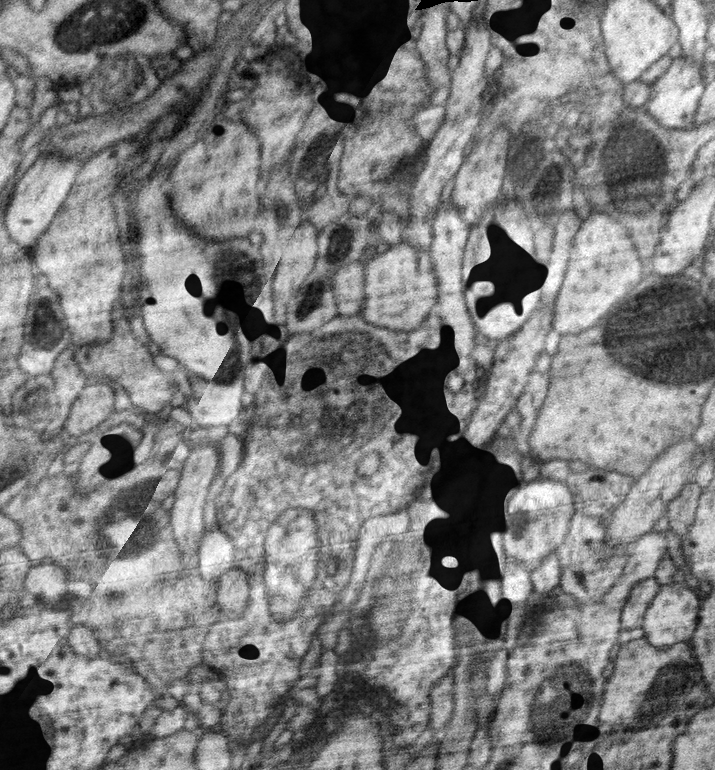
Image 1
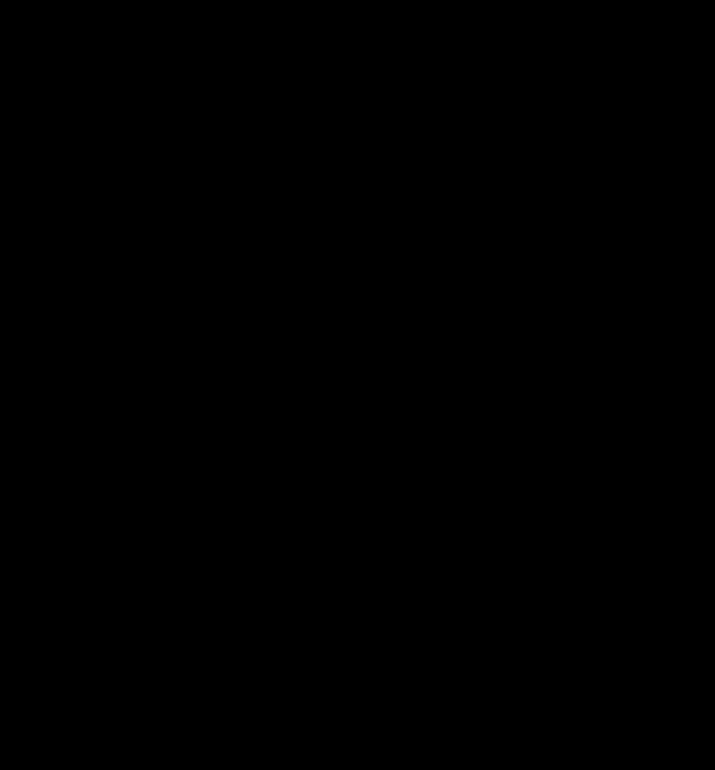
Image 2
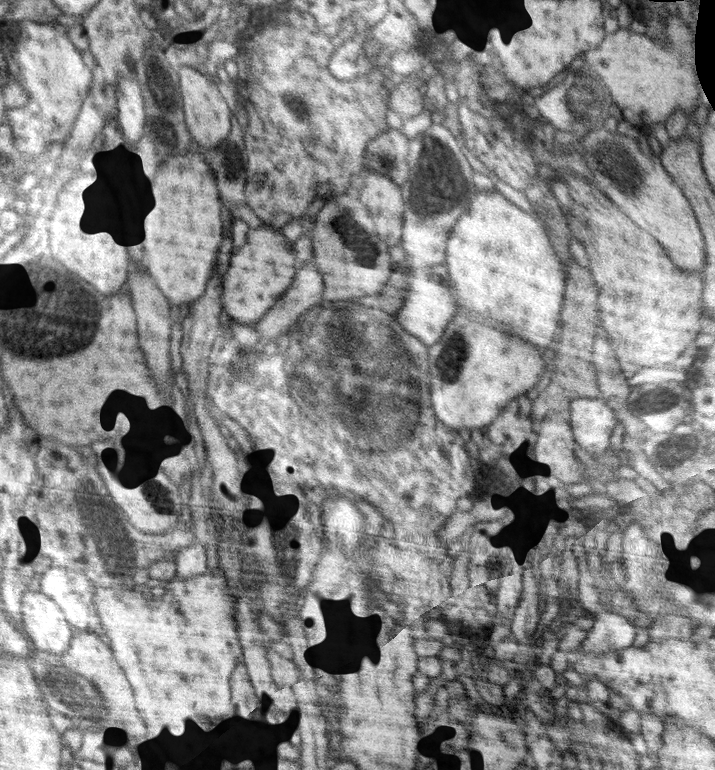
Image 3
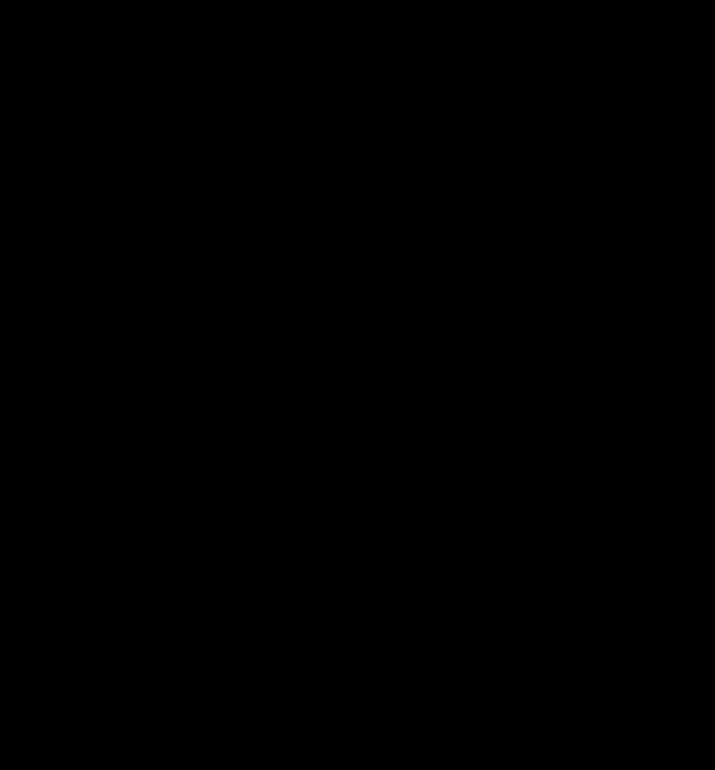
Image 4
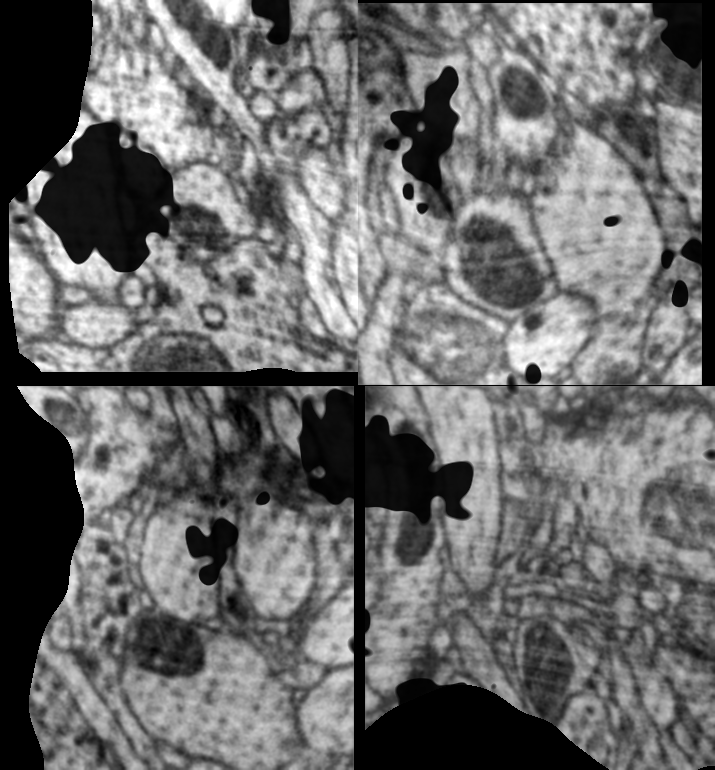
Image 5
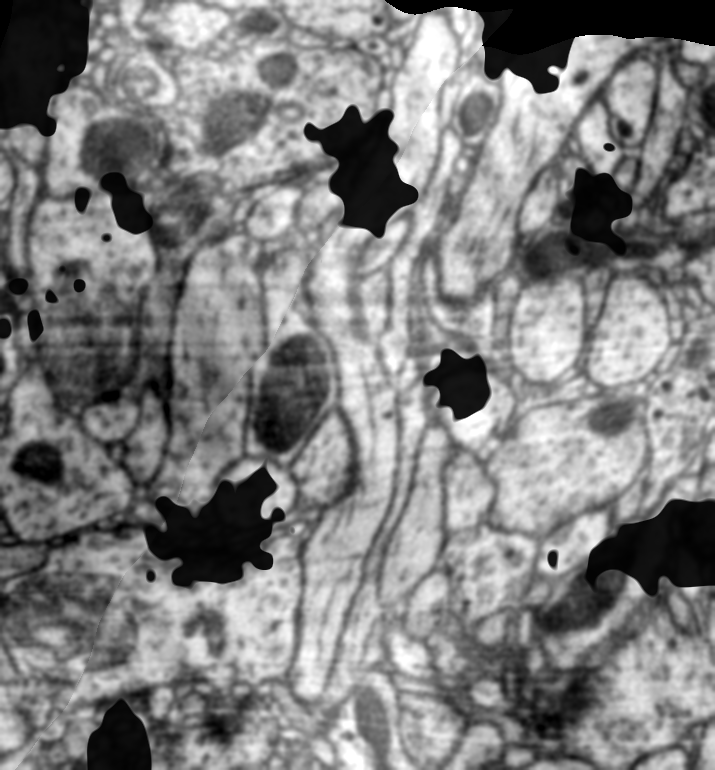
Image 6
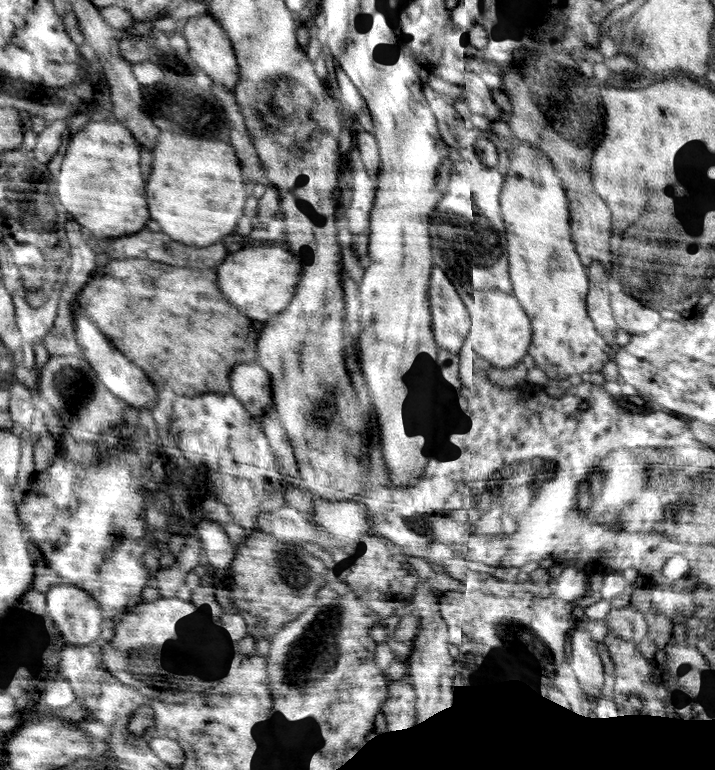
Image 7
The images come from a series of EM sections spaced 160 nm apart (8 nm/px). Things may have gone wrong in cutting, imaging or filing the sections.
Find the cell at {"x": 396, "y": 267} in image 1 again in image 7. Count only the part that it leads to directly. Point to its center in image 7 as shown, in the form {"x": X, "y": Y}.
{"x": 262, "y": 278}

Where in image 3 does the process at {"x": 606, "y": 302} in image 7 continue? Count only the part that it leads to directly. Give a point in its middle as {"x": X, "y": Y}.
{"x": 554, "y": 448}

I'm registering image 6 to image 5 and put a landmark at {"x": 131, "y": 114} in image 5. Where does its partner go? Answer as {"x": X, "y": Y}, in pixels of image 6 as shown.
{"x": 678, "y": 715}

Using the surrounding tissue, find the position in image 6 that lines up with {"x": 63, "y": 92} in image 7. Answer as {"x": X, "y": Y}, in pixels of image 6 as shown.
{"x": 667, "y": 238}

